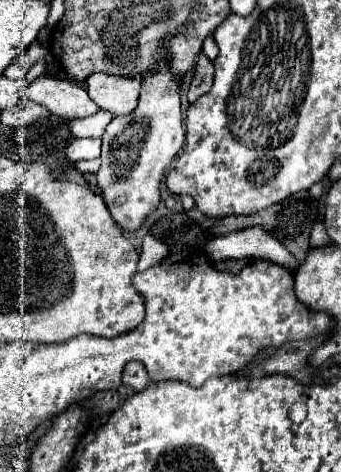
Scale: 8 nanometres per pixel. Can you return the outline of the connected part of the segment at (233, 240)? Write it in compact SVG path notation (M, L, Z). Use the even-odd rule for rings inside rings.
M248 227L246 231L234 231L218 237L206 245L206 253L210 261L260 257L278 263L290 271L298 269L296 259L264 227Z

